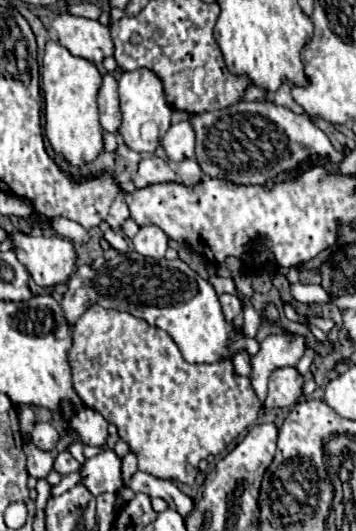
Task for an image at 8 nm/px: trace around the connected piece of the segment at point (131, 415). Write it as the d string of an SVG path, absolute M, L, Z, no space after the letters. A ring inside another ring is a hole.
M92 305L76 321L72 337L74 345L68 357L72 363L76 393L86 405L96 407L106 421L112 421L118 427L118 435L138 455L138 469L158 479L194 483L198 463L208 455L224 453L226 447L246 431L252 421L256 421L262 407L252 391L250 379L234 375L232 361L192 365L182 357L166 331L150 327L144 319L136 319L130 313Z

